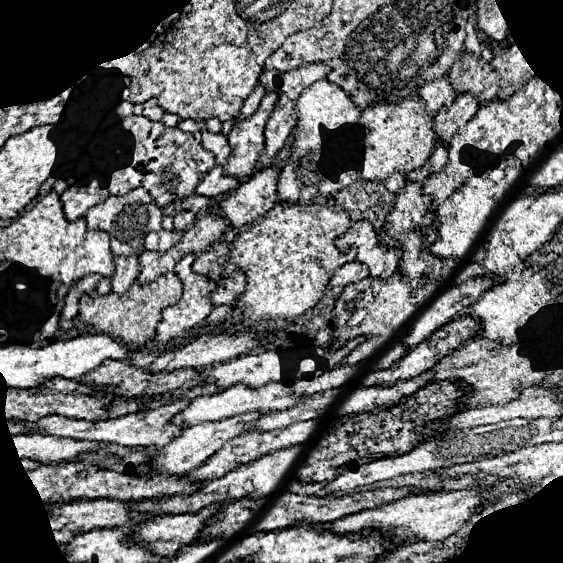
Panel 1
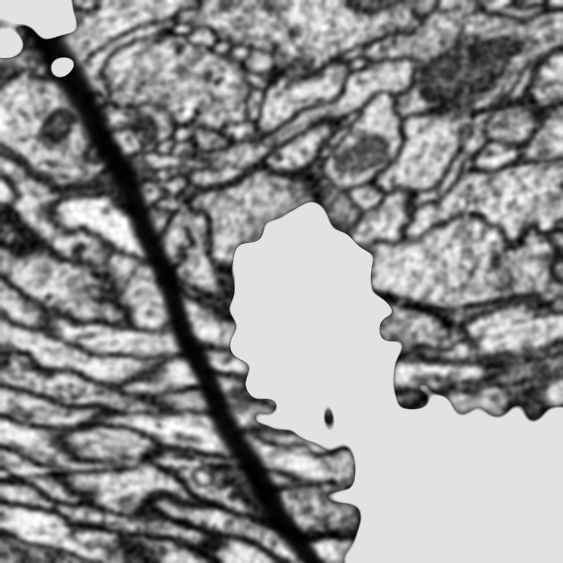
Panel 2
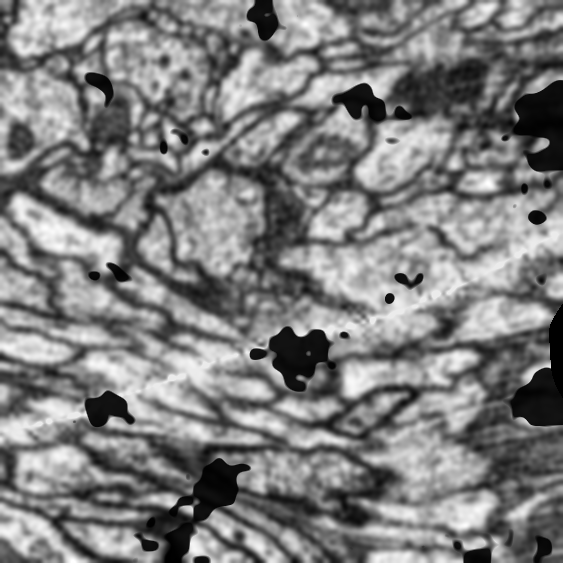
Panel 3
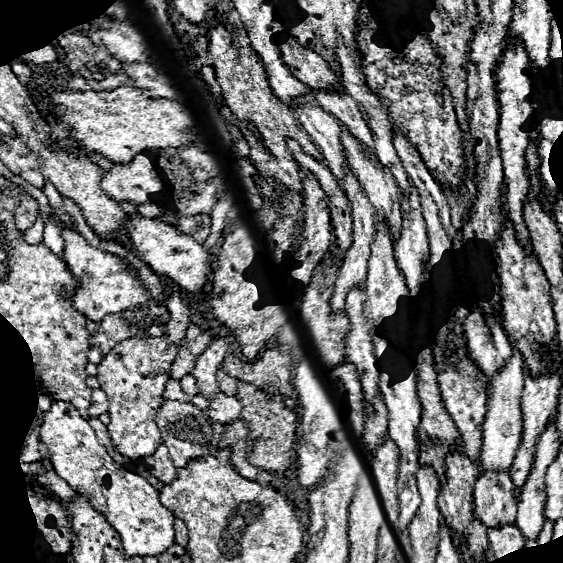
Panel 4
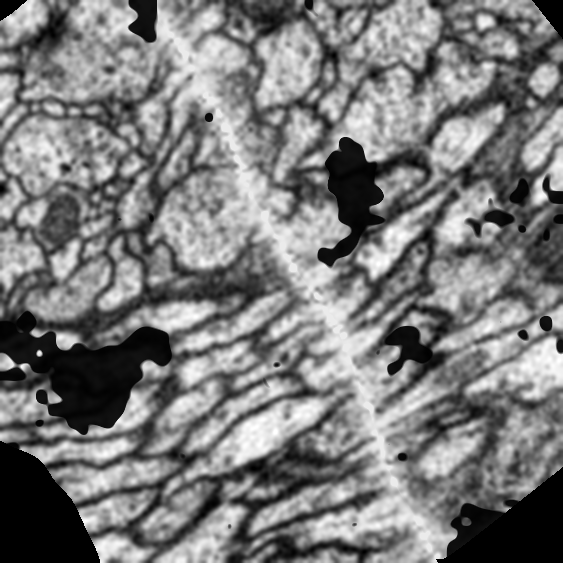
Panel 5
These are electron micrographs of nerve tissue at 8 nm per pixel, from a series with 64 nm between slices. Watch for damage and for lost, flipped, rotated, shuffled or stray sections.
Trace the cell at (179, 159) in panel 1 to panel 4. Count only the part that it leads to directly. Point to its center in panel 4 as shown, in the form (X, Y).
(133, 376)

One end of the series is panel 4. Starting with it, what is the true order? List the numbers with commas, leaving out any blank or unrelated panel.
4, 3, 2, 5, 1

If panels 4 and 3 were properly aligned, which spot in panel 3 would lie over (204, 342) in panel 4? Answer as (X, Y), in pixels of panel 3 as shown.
(184, 156)

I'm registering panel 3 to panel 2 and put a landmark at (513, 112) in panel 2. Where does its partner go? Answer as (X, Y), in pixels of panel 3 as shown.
(493, 137)

